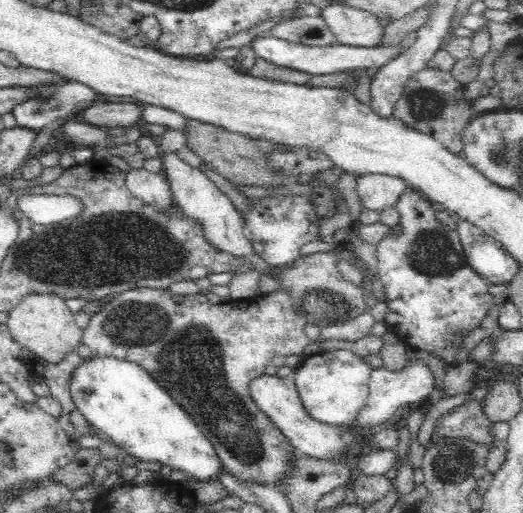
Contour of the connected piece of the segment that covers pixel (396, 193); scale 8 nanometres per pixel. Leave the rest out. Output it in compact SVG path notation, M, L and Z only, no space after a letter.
M365 174L357 178L357 191L363 206L374 211L395 207L407 189L402 178L392 175Z

